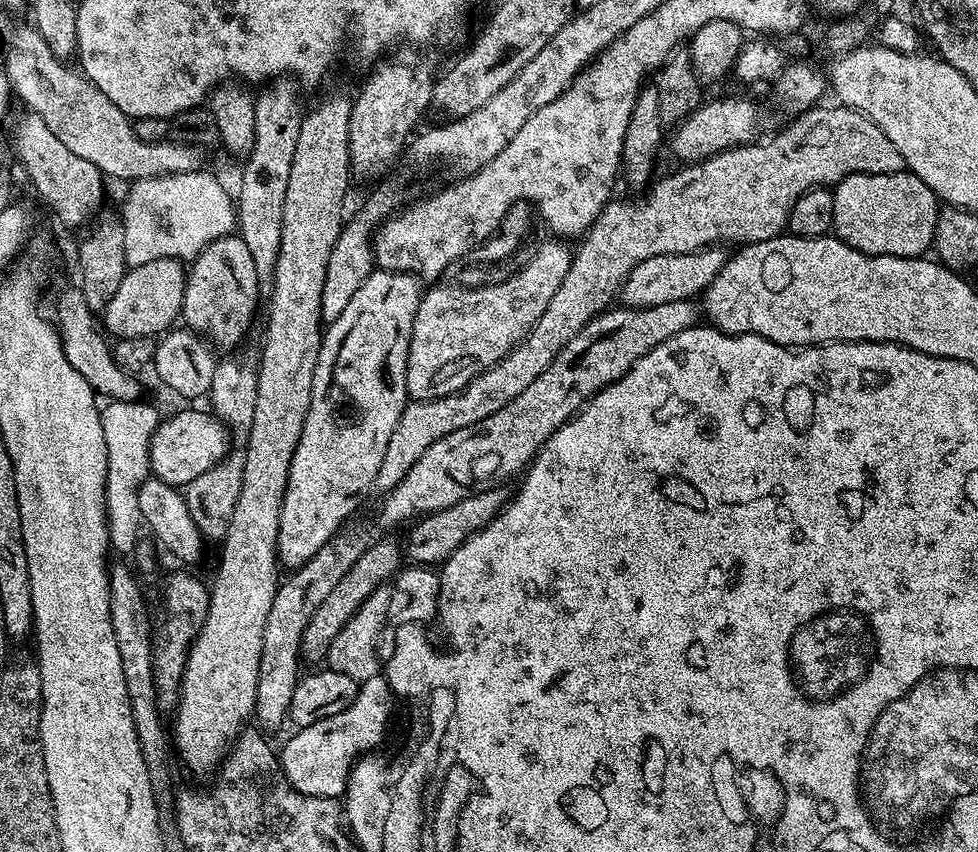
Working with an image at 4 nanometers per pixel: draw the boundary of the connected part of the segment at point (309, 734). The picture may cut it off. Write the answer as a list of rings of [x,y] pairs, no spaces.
[[[376,675],[359,685],[355,698],[340,713],[305,724],[279,749],[284,776],[302,794],[340,798],[348,790],[348,773],[361,754],[371,753],[384,740],[392,720],[394,697],[383,675]]]

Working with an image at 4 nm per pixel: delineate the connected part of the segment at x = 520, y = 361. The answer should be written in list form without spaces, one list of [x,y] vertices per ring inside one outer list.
[[[815,106],[809,109],[808,112],[801,112],[799,116],[791,121],[792,125],[785,132],[780,132],[777,136],[770,137],[765,144],[760,144],[761,142],[742,144],[739,148],[728,148],[716,156],[708,157],[706,160],[692,162],[687,166],[680,166],[677,172],[672,172],[669,176],[662,177],[660,181],[657,179],[647,189],[649,192],[645,194],[644,200],[638,201],[637,204],[616,204],[617,202],[610,202],[606,205],[602,210],[602,214],[598,214],[598,218],[592,223],[592,227],[588,229],[586,235],[579,241],[579,244],[581,243],[580,249],[575,249],[570,270],[566,274],[562,286],[558,286],[554,298],[550,298],[550,306],[546,306],[542,318],[538,318],[538,322],[532,327],[532,331],[529,332],[528,337],[506,359],[501,360],[493,368],[487,368],[482,374],[478,374],[478,378],[474,378],[465,388],[458,390],[454,394],[443,396],[442,398],[434,398],[433,400],[412,400],[405,404],[402,414],[398,418],[398,426],[394,426],[394,434],[390,434],[390,443],[386,446],[386,455],[382,458],[382,466],[378,466],[378,474],[376,475],[374,485],[375,491],[377,493],[380,491],[380,494],[387,494],[398,482],[402,482],[402,478],[406,478],[406,474],[410,474],[410,466],[414,466],[414,462],[418,462],[418,458],[422,458],[422,454],[426,454],[426,450],[430,450],[430,446],[434,446],[434,442],[438,442],[438,438],[442,438],[446,434],[454,434],[454,430],[462,430],[462,426],[474,426],[474,422],[482,422],[482,418],[490,418],[490,414],[494,414],[494,410],[502,410],[502,406],[506,406],[506,402],[518,398],[518,394],[522,394],[522,390],[526,390],[526,386],[530,386],[530,382],[534,382],[534,378],[538,378],[538,374],[542,374],[542,370],[546,370],[546,366],[550,366],[550,362],[554,362],[554,358],[560,353],[562,346],[566,346],[566,342],[570,342],[570,338],[574,338],[574,334],[578,334],[578,330],[585,328],[595,316],[599,316],[601,312],[605,311],[613,303],[612,298],[615,294],[617,297],[624,281],[628,279],[630,270],[634,270],[634,266],[638,266],[638,262],[646,262],[646,258],[654,258],[658,254],[696,252],[699,248],[716,246],[724,242],[720,240],[729,240],[732,246],[757,244],[763,240],[769,240],[770,238],[781,235],[787,229],[788,215],[794,206],[794,202],[798,202],[798,198],[802,198],[802,194],[806,194],[811,188],[817,186],[835,186],[840,181],[845,180],[849,174],[862,174],[863,172],[866,174],[894,174],[895,172],[905,171],[904,159],[902,158],[902,154],[898,154],[898,146],[894,146],[894,142],[890,142],[890,138],[886,138],[886,134],[882,134],[882,130],[873,120],[866,118],[862,113],[856,111],[855,108],[835,107],[822,108],[822,106]]]

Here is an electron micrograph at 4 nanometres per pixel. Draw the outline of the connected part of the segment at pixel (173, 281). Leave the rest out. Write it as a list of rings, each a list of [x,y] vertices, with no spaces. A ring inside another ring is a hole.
[[[158,258],[137,268],[129,267],[122,278],[122,283],[118,285],[118,290],[114,290],[114,298],[110,298],[110,302],[104,307],[103,331],[109,337],[121,340],[143,336],[156,338],[169,331],[180,316],[185,279],[185,265],[170,258]]]

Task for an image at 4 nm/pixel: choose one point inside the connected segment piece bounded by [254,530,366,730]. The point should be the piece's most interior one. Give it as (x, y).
(294, 603)

